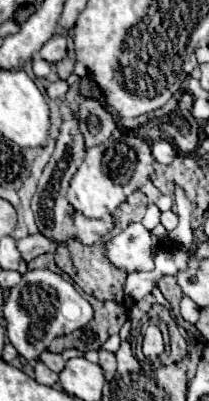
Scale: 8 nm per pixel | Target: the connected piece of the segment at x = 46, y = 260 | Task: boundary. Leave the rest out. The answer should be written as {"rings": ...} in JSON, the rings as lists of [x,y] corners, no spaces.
{"rings":[[[45,253],[45,255],[41,255],[41,257],[37,257],[37,259],[33,259],[29,265],[27,265],[29,269],[49,269],[49,271],[53,271],[61,275],[64,279],[70,281],[71,279],[68,277],[66,273],[64,273],[61,269],[57,268],[55,261],[53,261],[53,255],[51,253]]]}

